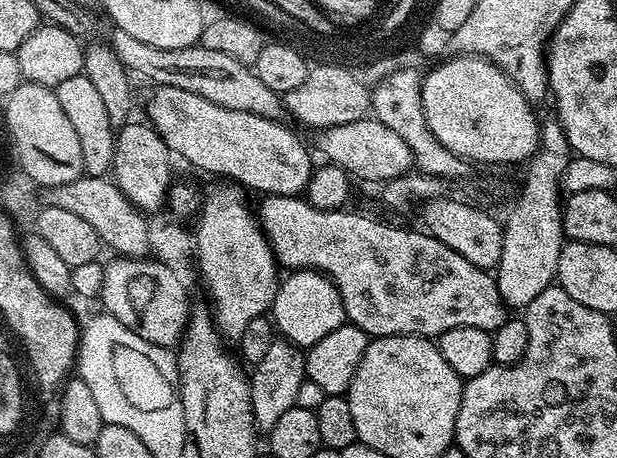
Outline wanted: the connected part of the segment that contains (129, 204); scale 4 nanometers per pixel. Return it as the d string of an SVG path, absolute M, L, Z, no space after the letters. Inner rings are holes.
M87 175L68 184L55 185L50 190L49 204L71 211L99 233L101 242L115 254L125 257L145 257L149 254L142 221L147 216L139 209L113 180Z

